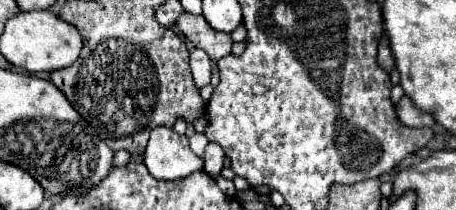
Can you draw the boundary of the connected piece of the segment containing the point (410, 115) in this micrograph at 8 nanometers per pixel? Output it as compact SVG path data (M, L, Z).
M403 96L399 100L397 116L401 118L401 122L405 122L405 126L411 126L411 128L423 128L423 126L433 126L435 124L433 116L429 112L421 112L409 96Z

